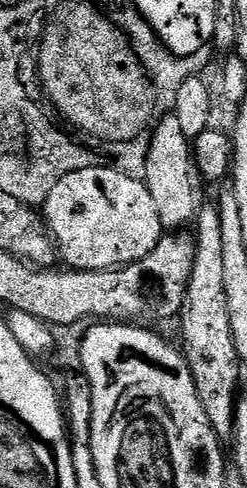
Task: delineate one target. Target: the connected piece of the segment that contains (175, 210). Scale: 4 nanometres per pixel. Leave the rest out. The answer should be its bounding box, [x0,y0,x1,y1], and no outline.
[144,116,195,231]

